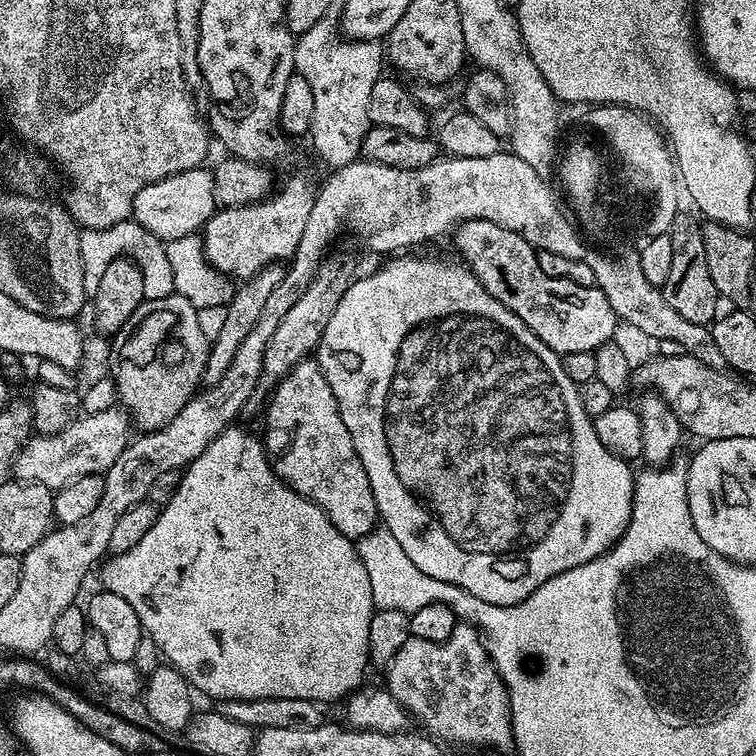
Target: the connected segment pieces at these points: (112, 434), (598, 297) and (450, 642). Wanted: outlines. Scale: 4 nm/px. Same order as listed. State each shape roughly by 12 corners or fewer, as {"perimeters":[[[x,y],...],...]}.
{"perimeters":[[[119,406],[33,435],[12,476],[55,490],[103,474],[134,425]],[[455,229],[459,259],[557,354],[595,352],[618,318],[595,286],[551,276],[526,238]],[[481,633],[410,638],[386,690],[437,741],[513,747]]]}

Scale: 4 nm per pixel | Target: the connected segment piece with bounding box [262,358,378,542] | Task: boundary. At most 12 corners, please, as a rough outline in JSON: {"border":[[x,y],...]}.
{"border":[[315,359],[266,404],[272,473],[355,542],[374,490]]}

